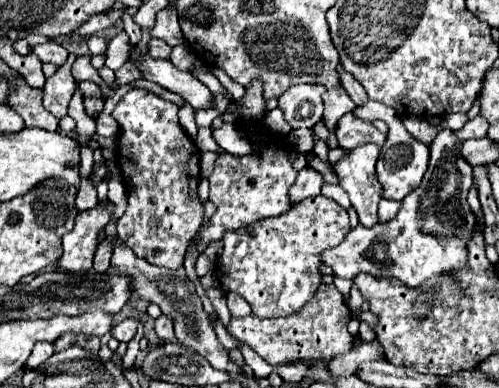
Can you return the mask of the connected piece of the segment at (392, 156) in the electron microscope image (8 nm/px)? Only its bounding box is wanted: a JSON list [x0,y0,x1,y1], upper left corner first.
[352,100,428,200]

